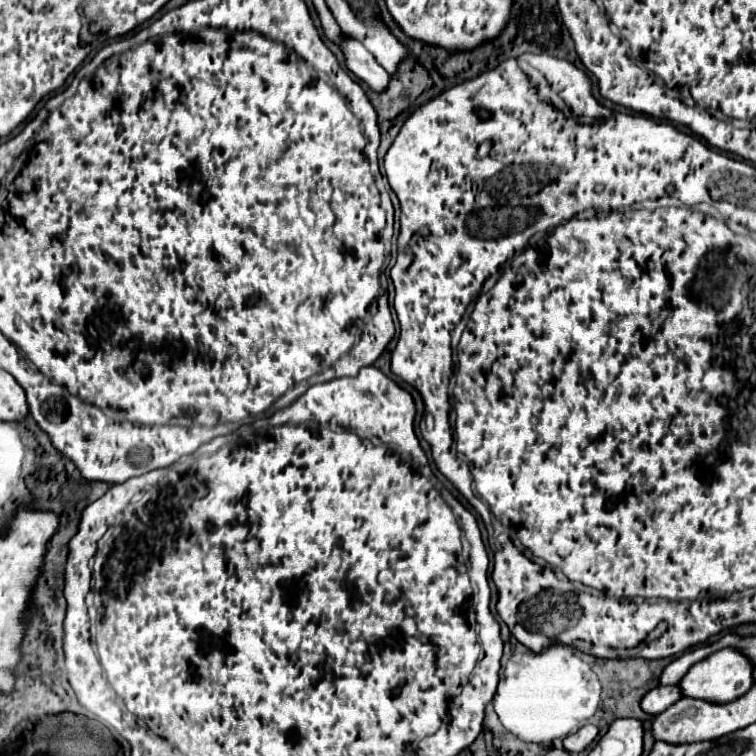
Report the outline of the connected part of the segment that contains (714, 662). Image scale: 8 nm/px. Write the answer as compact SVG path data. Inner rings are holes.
M724 648L724 650L704 658L702 662L694 664L684 674L684 678L678 682L678 686L680 686L680 690L684 690L682 696L688 696L688 698L700 698L706 702L732 702L738 696L742 696L744 692L748 692L750 686L754 684L752 670L754 670L754 666L750 664L748 658L744 658L740 652L736 652L732 648Z

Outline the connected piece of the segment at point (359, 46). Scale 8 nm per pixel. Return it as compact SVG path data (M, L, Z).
M344 34L344 42L340 42L340 50L344 54L344 64L350 72L354 72L360 80L364 80L372 90L382 92L388 86L390 74L374 60L374 56L364 48L362 42Z

